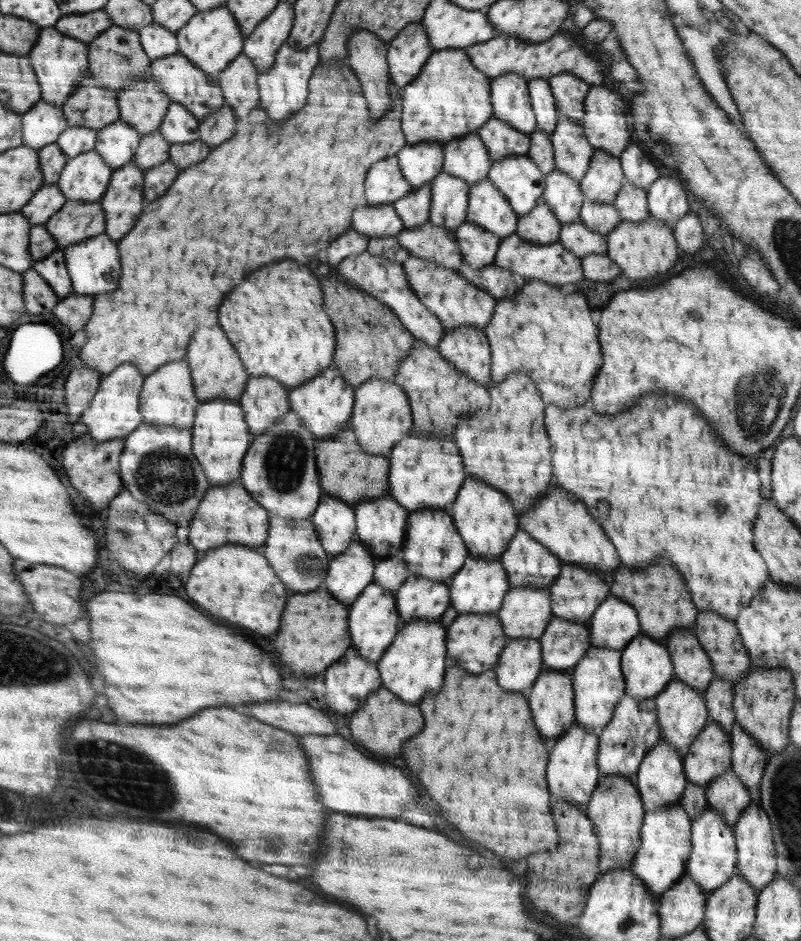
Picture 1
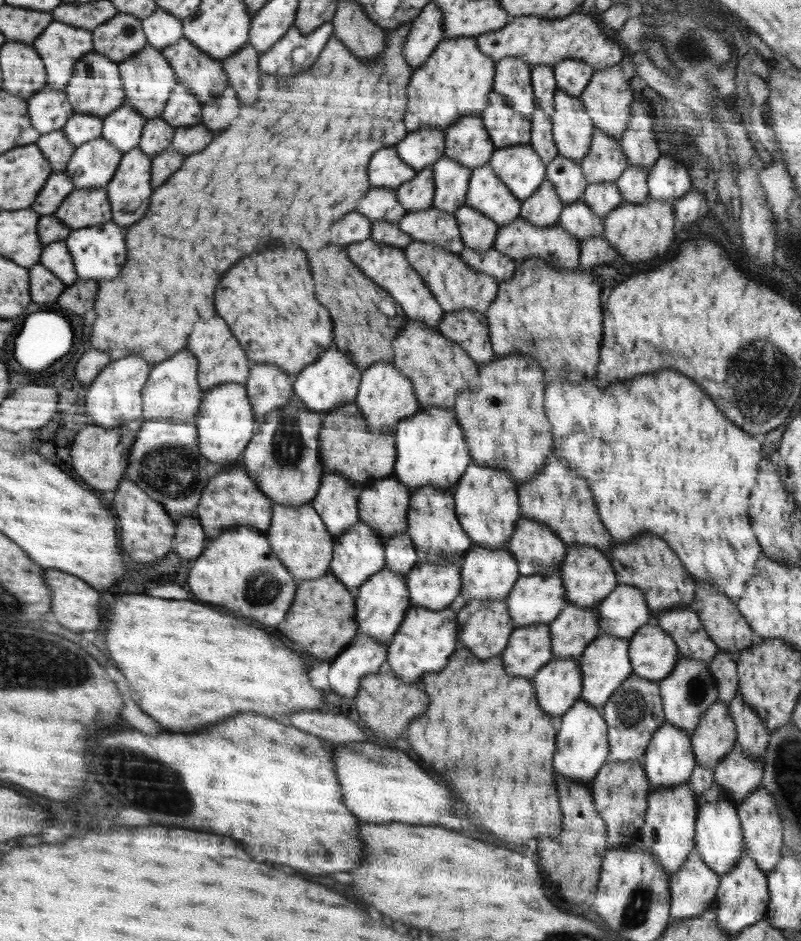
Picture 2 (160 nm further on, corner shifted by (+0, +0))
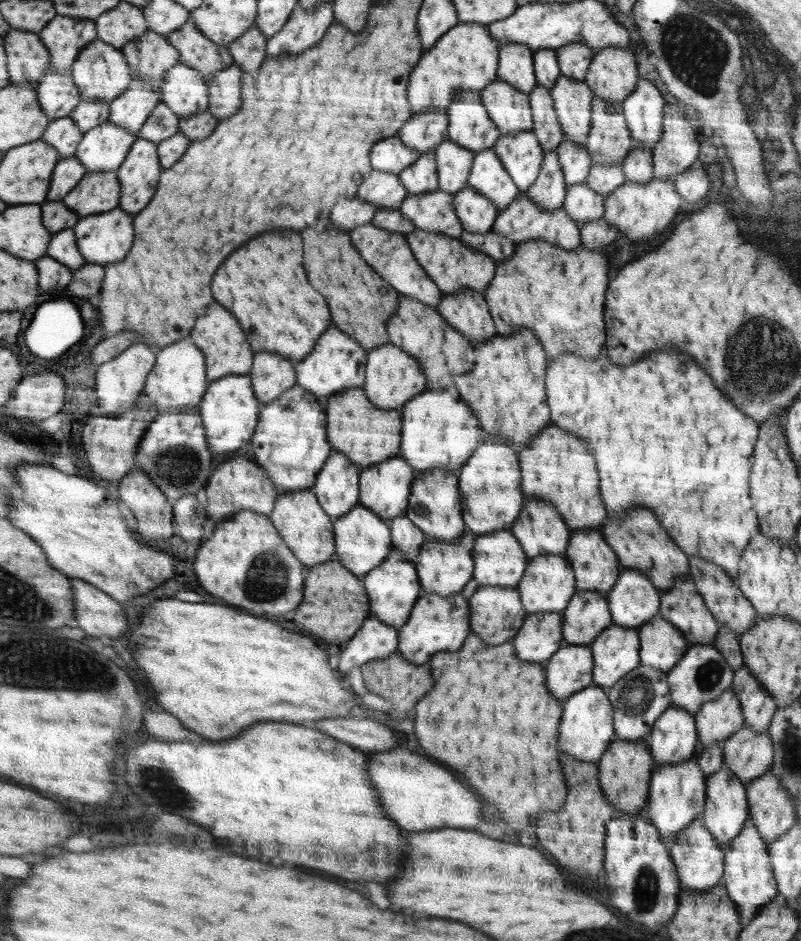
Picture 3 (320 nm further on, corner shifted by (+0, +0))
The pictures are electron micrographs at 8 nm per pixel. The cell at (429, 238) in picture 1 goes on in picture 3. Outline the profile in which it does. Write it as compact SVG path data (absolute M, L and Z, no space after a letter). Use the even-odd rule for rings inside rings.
M436 190L422 196L407 196L398 209L415 224L416 229L435 232L457 239L462 237L463 225L459 220L458 213L455 211L454 197L449 192Z

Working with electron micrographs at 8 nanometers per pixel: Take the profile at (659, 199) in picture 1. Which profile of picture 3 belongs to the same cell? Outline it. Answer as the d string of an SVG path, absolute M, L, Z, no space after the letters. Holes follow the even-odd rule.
M664 105L663 132L653 146L653 176L672 181L698 164L700 143L694 128L684 117L682 105Z

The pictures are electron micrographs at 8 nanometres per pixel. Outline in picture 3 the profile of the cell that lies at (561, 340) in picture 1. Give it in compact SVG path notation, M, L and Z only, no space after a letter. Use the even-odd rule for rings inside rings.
M530 239L518 244L514 254L498 264L495 278L483 295L490 305L491 316L500 336L514 336L518 331L528 329L535 333L540 345L553 359L568 353L576 353L585 359L595 359L600 350L603 350L604 342L607 342L607 327L605 327L607 324L604 324L606 288L608 288L608 260L606 255L600 254L600 248L587 249L580 244L576 250L567 251L540 239Z

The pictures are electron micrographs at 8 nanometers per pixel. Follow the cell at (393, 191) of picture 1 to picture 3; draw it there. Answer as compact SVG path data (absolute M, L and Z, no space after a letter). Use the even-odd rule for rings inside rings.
M398 135L380 140L372 152L372 168L399 175L419 160L419 152L403 143Z

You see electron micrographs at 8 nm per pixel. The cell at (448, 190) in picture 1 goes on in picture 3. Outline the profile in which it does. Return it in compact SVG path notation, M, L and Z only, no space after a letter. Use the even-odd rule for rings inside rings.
M446 139L434 148L434 156L438 161L439 188L449 192L453 197L456 192L467 186L475 155L471 150Z

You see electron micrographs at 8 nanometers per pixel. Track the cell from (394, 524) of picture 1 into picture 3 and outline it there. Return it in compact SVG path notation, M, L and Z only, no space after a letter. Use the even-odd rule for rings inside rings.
M400 454L386 462L375 464L375 466L364 467L360 479L361 504L372 509L372 512L382 517L385 522L398 519L399 516L406 515L406 510L410 506L411 484L414 478L415 470Z

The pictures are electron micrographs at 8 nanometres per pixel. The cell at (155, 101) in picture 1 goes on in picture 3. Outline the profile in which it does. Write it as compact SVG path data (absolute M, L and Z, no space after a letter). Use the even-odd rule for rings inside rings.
M148 30L144 36L121 48L130 66L132 81L140 80L162 92L169 71L180 63L179 49L167 37Z

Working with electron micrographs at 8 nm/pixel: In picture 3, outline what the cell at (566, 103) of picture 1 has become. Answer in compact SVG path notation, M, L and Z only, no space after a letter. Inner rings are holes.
M570 43L556 50L560 74L584 82L595 53L586 43Z

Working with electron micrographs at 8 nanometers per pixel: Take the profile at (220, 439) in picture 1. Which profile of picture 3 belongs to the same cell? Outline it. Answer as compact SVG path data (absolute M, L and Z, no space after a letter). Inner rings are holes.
M228 375L222 379L211 381L211 386L204 395L200 408L203 425L206 429L207 445L213 454L226 454L242 448L259 424L258 398L255 396L251 378L246 375Z

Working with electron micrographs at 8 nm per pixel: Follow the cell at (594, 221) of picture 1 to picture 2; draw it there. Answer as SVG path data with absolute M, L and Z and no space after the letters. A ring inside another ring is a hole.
M615 182L588 184L582 200L601 219L622 204L622 196Z

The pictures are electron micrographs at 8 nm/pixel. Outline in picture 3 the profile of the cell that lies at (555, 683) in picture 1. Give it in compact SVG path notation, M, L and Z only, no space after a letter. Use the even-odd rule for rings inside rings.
M565 644L546 664L548 690L566 700L594 684L594 666L589 645Z

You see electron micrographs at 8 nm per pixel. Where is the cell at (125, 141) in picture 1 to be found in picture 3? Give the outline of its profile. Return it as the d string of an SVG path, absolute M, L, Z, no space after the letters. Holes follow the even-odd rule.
M140 80L132 81L128 90L109 104L108 122L124 128L124 132L128 130L137 136L159 102L161 92L156 92L155 88L142 84Z

